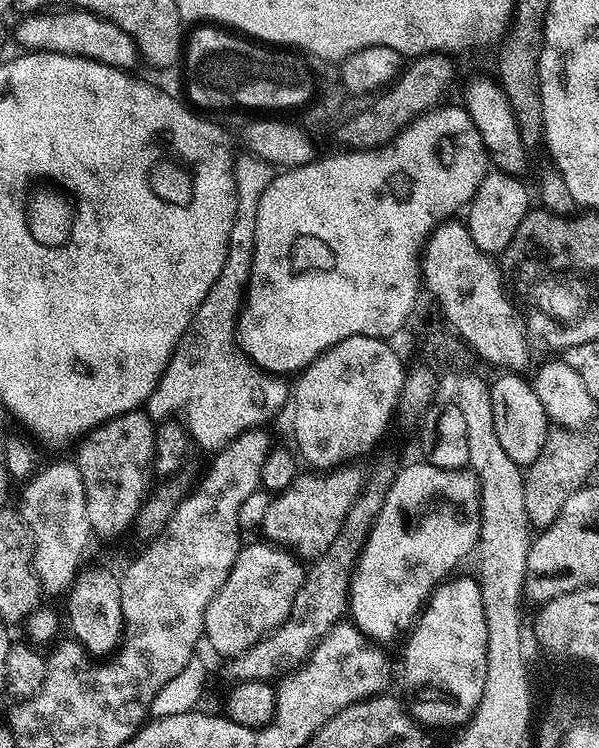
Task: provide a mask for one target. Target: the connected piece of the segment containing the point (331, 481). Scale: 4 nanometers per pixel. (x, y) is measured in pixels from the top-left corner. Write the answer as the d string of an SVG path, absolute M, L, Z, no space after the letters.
M341 466L323 474L308 475L312 476L297 475L289 488L273 495L270 510L266 510L262 533L265 541L312 562L326 554L326 550L330 550L330 542L338 538L338 530L342 530L342 522L346 522L346 514L350 514L350 506L360 493L362 475L356 466Z

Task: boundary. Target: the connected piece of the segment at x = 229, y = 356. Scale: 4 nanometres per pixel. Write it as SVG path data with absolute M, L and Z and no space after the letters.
M240 154L235 157L232 173L236 183L236 213L234 226L230 226L222 274L218 274L214 286L210 286L210 294L206 294L202 306L198 306L162 374L160 385L150 394L146 405L148 415L156 422L171 417L168 416L171 412L184 411L182 420L189 437L211 450L222 449L235 436L264 426L290 400L289 381L253 363L236 339L236 322L240 318L254 258L258 202L262 202L262 194L266 186L270 186L274 168L258 156Z

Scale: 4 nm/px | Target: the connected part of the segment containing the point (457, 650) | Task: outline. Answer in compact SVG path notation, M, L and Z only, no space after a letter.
M460 576L437 584L407 636L408 645L404 648L407 711L425 729L459 729L474 714L482 698L482 686L486 686L488 631L479 579Z

